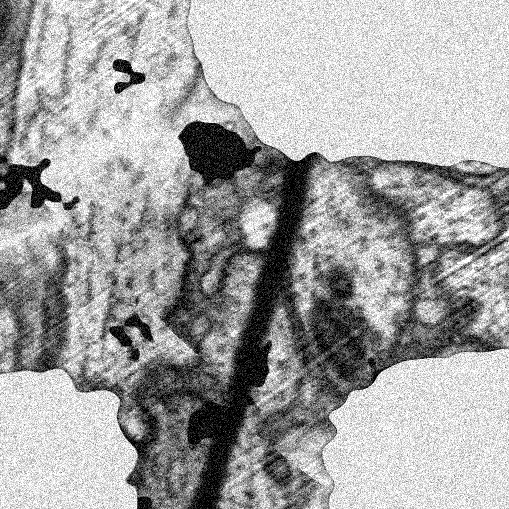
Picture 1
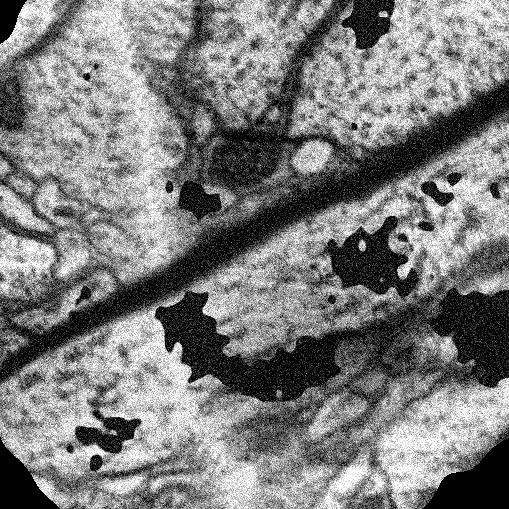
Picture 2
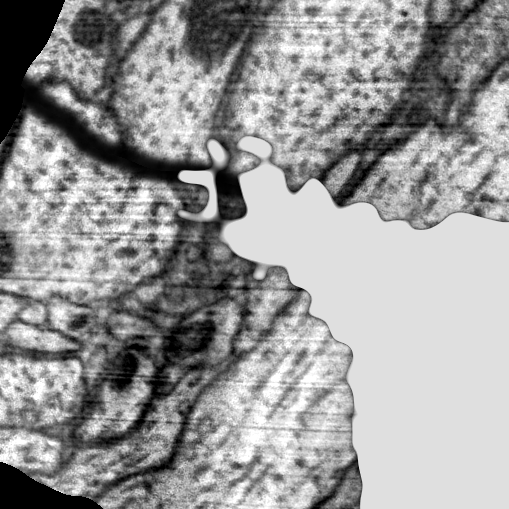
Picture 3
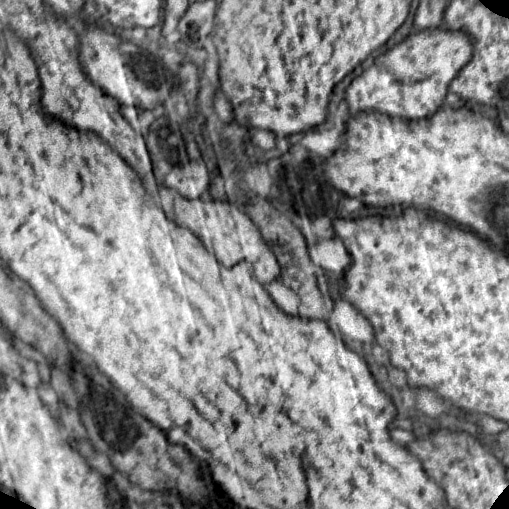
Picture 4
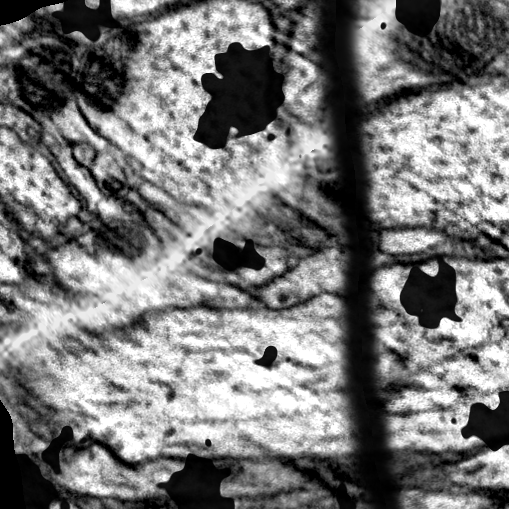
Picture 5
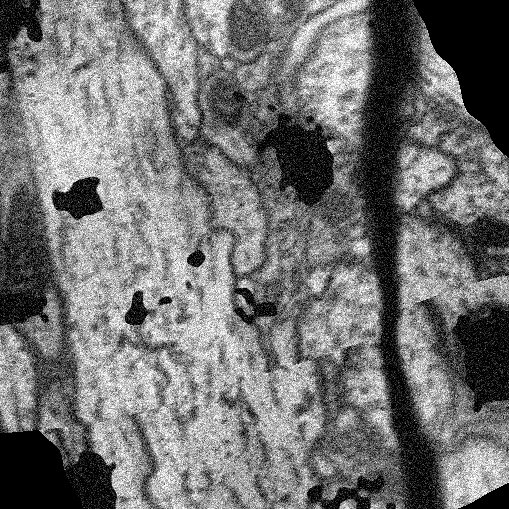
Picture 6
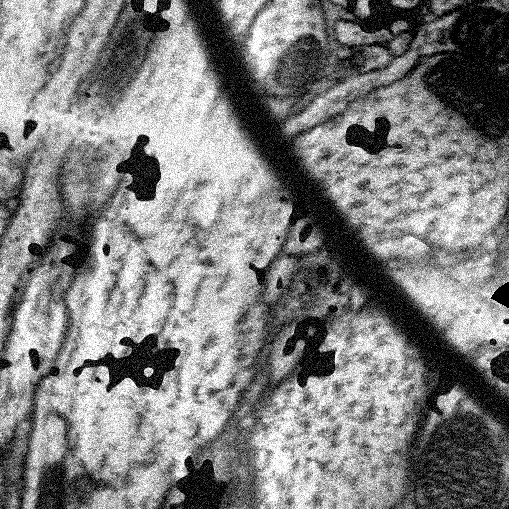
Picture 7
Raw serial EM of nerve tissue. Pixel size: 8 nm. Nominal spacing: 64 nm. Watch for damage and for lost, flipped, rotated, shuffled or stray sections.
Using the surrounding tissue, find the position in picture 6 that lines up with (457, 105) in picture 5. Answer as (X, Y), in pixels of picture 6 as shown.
(423, 356)

